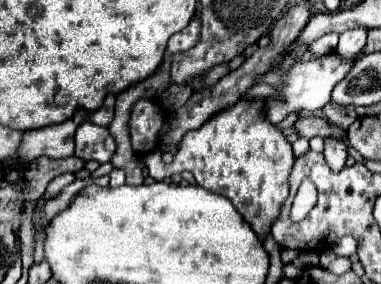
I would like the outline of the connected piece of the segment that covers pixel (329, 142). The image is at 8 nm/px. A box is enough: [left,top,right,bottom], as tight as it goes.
[324,136,348,172]

